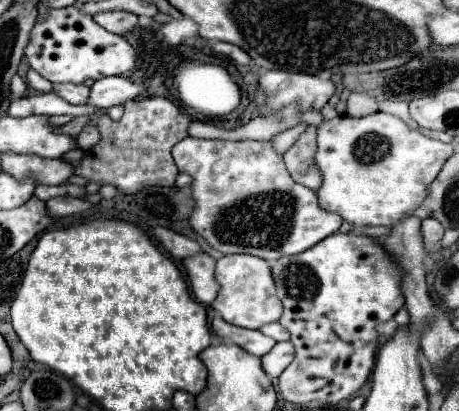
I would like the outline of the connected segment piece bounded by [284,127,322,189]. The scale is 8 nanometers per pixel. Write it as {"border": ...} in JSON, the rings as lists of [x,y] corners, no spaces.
{"border":[[[316,127],[306,129],[296,139],[296,143],[284,153],[286,167],[294,177],[294,181],[310,189],[316,189],[322,183],[318,167],[314,165],[314,137],[316,137]]]}

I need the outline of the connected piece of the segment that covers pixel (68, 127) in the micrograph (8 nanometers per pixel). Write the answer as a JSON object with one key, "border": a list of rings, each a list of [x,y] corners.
{"border":[[[164,97],[132,99],[124,107],[120,121],[112,121],[108,113],[74,117],[70,123],[58,127],[58,133],[72,137],[74,141],[84,127],[96,125],[100,131],[100,141],[84,151],[84,157],[72,163],[74,173],[90,183],[114,185],[120,193],[136,193],[144,187],[172,187],[178,175],[178,167],[172,161],[172,147],[188,136],[190,117],[180,113],[178,107]]]}

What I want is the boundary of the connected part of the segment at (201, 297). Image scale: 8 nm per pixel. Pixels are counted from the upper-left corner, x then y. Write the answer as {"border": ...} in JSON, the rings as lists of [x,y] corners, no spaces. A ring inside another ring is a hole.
{"border":[[[198,253],[194,257],[188,257],[184,261],[184,267],[188,271],[188,279],[190,279],[196,299],[204,305],[210,305],[216,299],[218,289],[220,289],[214,279],[216,261],[206,253]]]}

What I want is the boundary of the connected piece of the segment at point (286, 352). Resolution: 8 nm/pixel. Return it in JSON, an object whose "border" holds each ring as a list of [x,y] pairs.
{"border":[[[282,341],[282,343],[276,343],[266,357],[262,357],[262,369],[274,379],[274,377],[280,377],[280,373],[292,361],[294,361],[294,345],[290,345],[290,341]]]}

